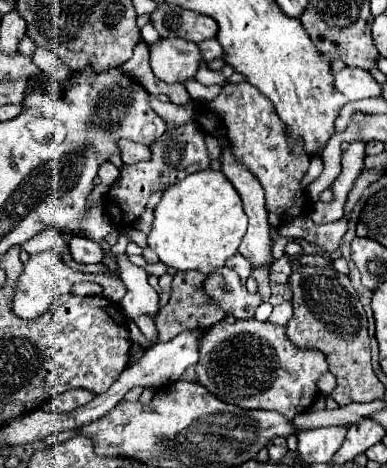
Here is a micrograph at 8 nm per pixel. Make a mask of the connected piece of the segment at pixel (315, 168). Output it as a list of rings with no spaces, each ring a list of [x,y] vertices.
[[[319,154],[314,155],[310,160],[310,167],[300,183],[302,189],[305,189],[311,182],[317,179],[323,172],[323,169],[324,165],[321,156]]]

